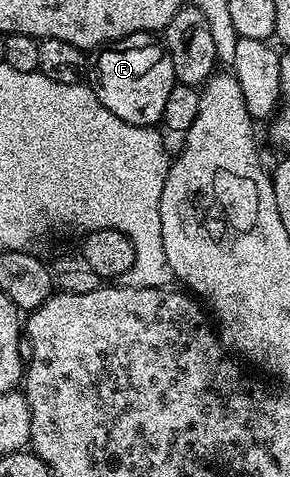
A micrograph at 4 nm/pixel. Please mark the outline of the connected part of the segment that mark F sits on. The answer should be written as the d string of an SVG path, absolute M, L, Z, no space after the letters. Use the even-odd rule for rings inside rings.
M136 33L105 42L92 54L87 77L99 103L103 103L111 115L123 119L123 123L146 127L160 122L171 87L178 84L175 67L171 67L171 55L151 33Z

